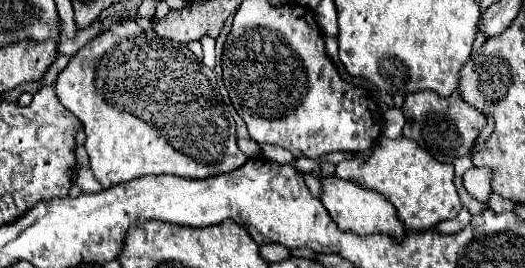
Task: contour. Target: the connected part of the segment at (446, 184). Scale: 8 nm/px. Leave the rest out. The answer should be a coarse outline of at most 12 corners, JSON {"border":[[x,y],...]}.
{"border":[[404,136],[336,176],[384,194],[408,232],[462,208],[454,166]]}

